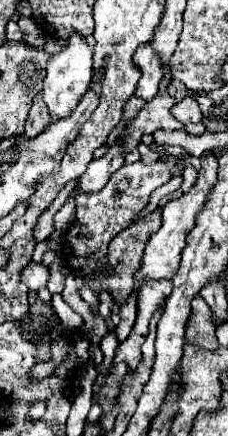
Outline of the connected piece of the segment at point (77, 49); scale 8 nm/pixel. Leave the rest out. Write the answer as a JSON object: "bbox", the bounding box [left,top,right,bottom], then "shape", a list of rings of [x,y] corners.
{"bbox":[44,34,92,120],"shape":[[[70,34],[68,44],[56,52],[46,66],[46,78],[44,78],[44,102],[50,110],[52,120],[68,118],[74,106],[80,102],[80,98],[86,94],[88,84],[92,80],[92,48],[88,48],[86,40],[80,34]]]}

